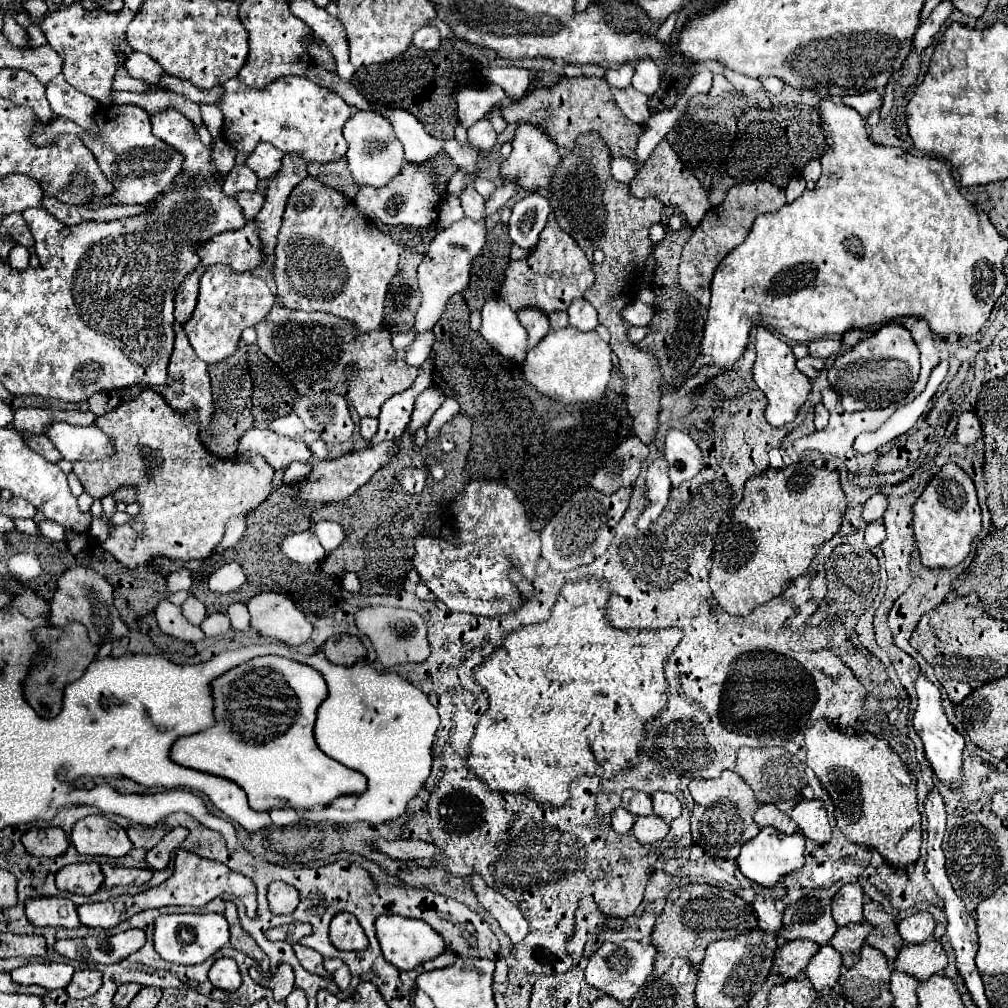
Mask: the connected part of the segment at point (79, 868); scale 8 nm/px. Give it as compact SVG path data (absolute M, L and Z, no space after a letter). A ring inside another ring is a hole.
M97 863L67 865L57 873L57 887L79 895L93 895L103 883L103 873Z

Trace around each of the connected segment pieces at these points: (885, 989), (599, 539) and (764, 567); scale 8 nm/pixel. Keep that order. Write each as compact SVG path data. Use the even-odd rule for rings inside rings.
M865 945L861 949L861 959L851 969L841 969L839 983L843 987L843 995L855 1007L891 1007L893 995L889 991L891 967L887 957Z
M583 487L583 491L573 491L571 495L567 495L567 501L563 503L563 507L559 507L559 513L541 531L541 543L543 543L541 557L549 561L553 571L561 573L593 563L609 547L615 535L615 525L621 521L629 497L631 487L623 487L613 495L603 495L593 487Z
M789 465L789 467L783 467L783 469L765 469L761 475L757 477L751 477L747 483L745 483L745 493L743 493L743 499L739 503L739 507L731 513L729 521L721 521L719 525L719 531L717 531L717 537L715 537L715 549L713 549L713 567L711 567L711 573L709 573L709 587L713 591L713 597L717 601L717 605L731 613L731 615L749 615L753 609L757 609L759 605L771 601L773 597L781 595L785 585L791 583L793 579L801 577L805 573L805 569L811 565L813 557L817 555L817 551L821 549L821 545L825 541L829 541L841 527L841 517L845 515L845 495L841 491L841 485L839 485L839 473L837 471L829 471L825 467L815 467L815 465Z

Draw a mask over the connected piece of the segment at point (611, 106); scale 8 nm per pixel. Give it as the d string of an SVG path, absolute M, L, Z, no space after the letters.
M561 77L553 87L535 89L521 101L511 101L507 107L501 107L501 115L507 123L523 121L541 127L565 151L575 149L577 137L597 131L607 143L611 157L635 159L637 141L643 133L643 125L629 121L619 109L603 77Z

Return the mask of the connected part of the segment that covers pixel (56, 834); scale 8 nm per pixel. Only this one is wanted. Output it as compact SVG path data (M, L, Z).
M31 827L21 841L25 851L33 857L59 857L69 847L69 839L61 827Z

